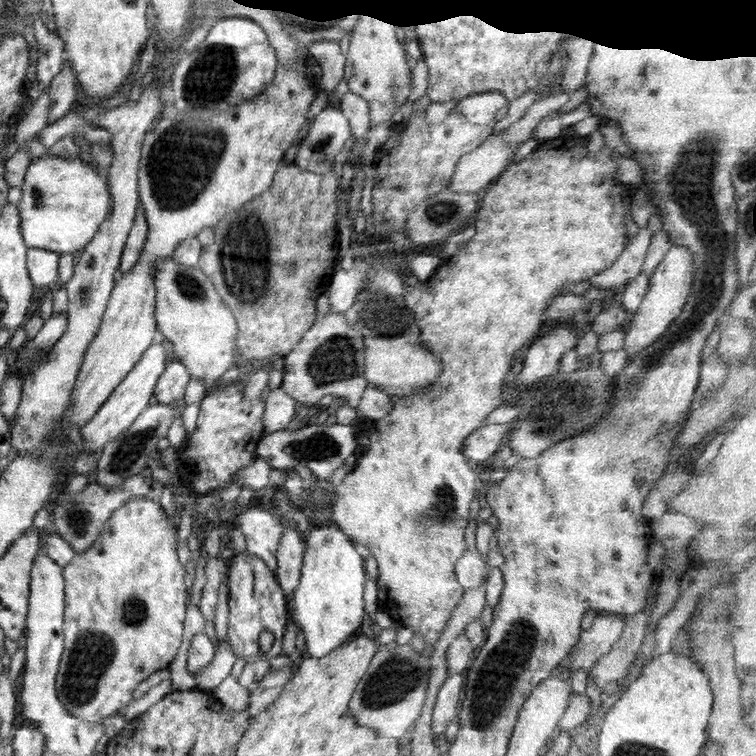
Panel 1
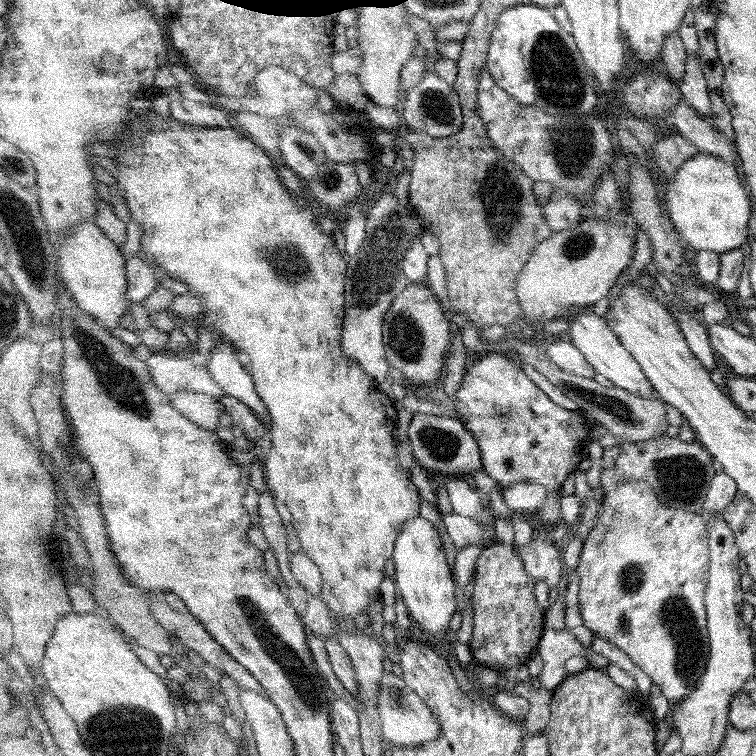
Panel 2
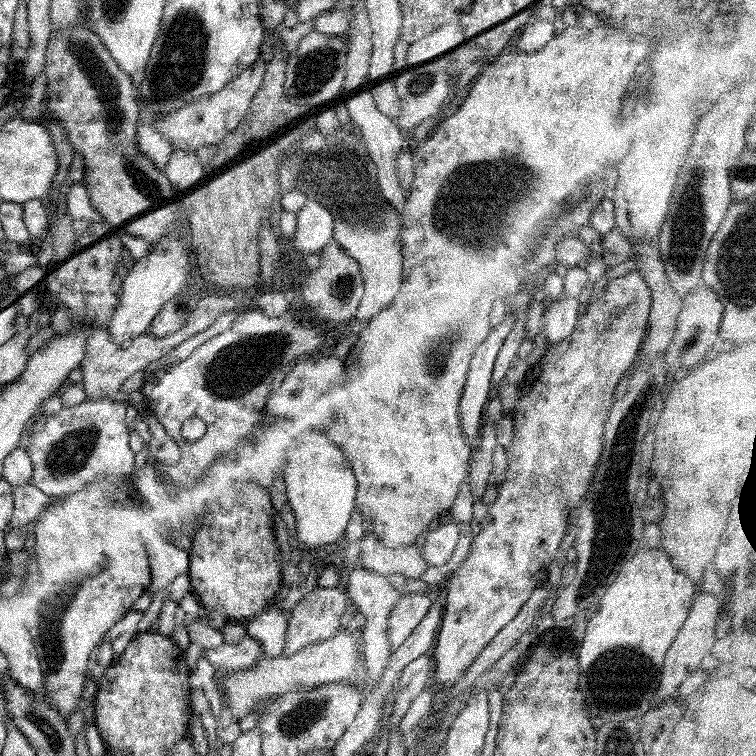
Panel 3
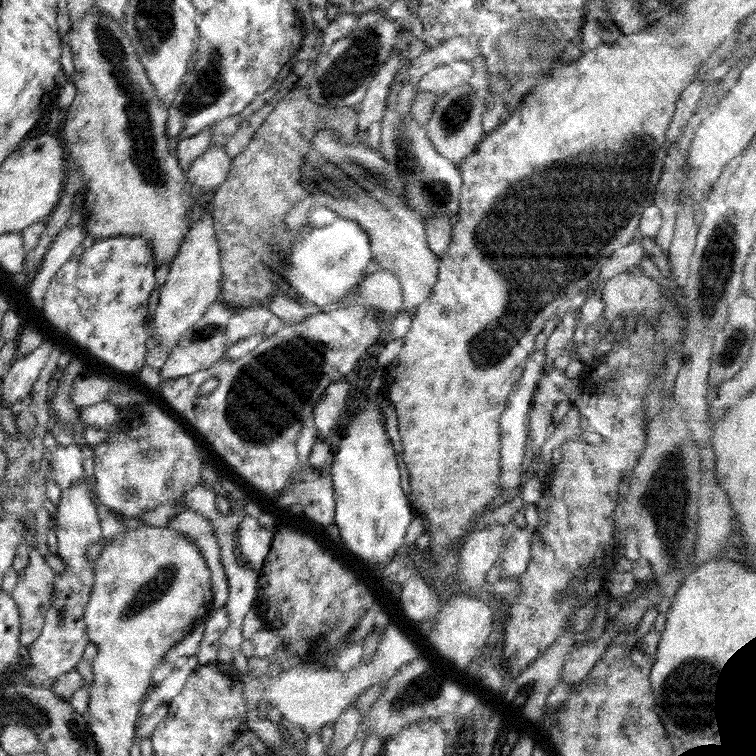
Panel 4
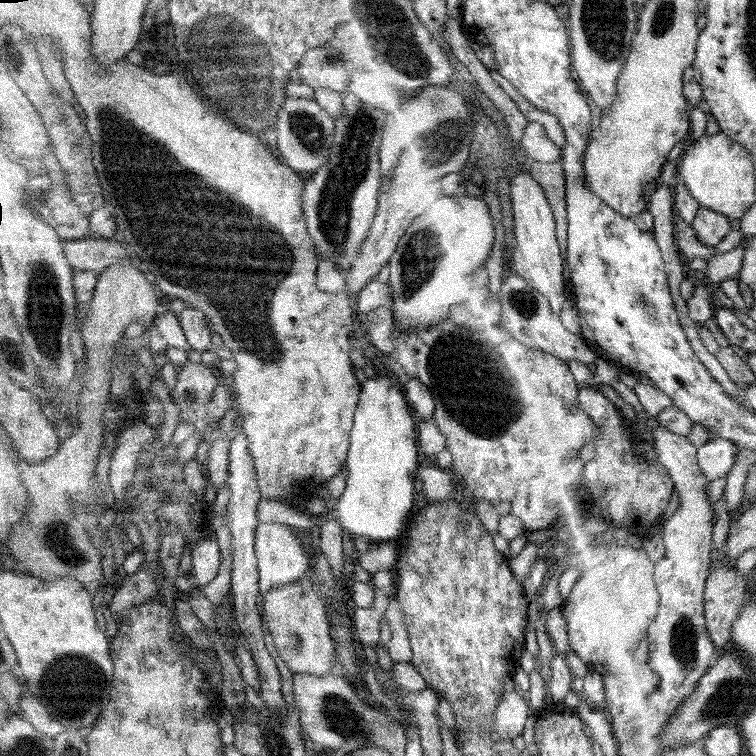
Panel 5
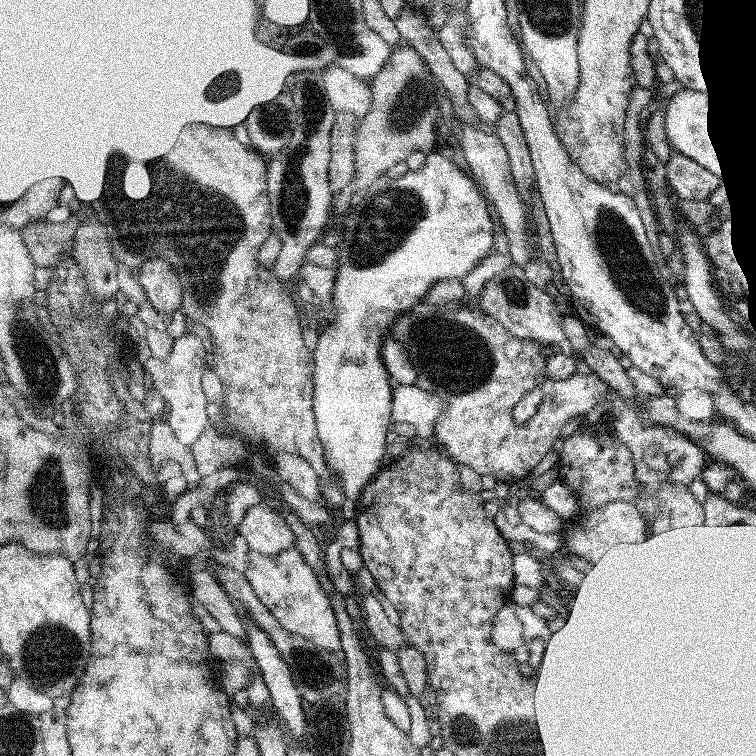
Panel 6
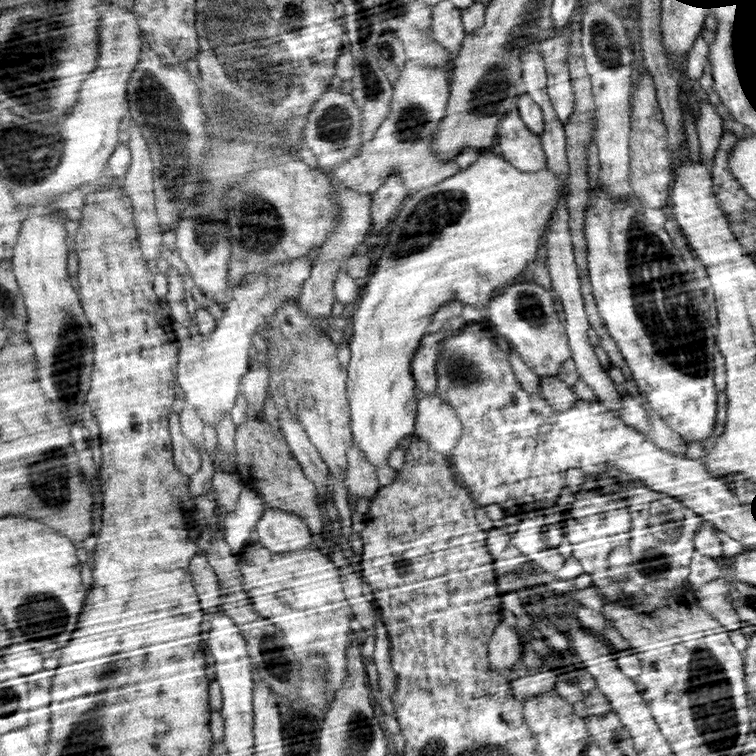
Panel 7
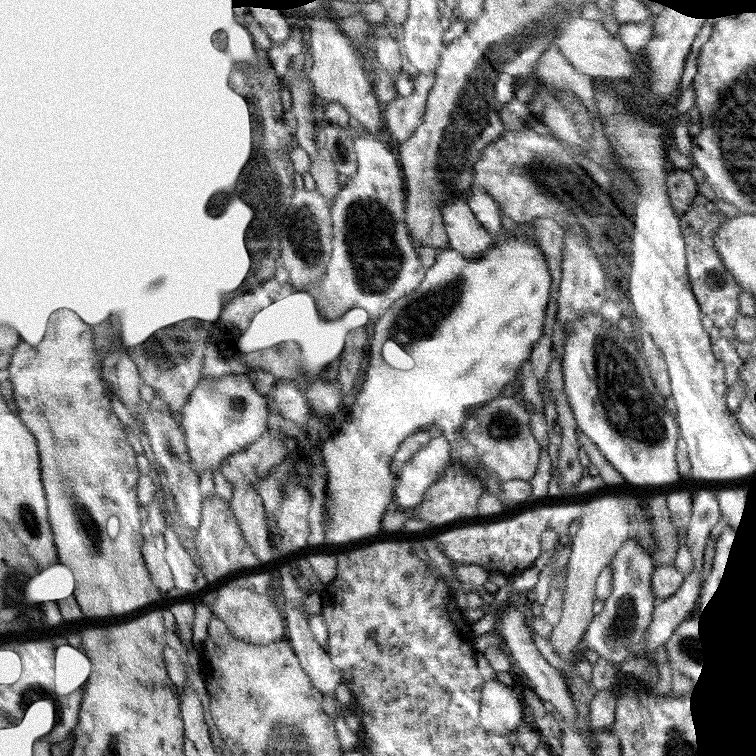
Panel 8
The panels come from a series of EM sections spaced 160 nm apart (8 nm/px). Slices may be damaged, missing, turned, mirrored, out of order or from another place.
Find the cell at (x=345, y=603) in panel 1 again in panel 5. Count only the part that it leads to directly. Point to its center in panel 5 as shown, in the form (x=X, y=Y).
(x=383, y=463)

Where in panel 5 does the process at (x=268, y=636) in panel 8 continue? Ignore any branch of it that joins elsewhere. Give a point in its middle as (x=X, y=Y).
(x=281, y=559)

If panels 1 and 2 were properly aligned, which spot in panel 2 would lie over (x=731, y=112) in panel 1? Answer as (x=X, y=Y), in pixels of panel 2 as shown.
(x=28, y=110)

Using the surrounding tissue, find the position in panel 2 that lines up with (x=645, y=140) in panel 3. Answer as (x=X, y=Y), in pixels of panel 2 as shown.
(x=74, y=204)

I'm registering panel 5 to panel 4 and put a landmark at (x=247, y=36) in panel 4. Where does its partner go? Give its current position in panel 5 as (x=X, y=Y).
(x=514, y=22)

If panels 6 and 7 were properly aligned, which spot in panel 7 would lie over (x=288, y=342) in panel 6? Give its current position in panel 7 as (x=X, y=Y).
(x=320, y=353)

